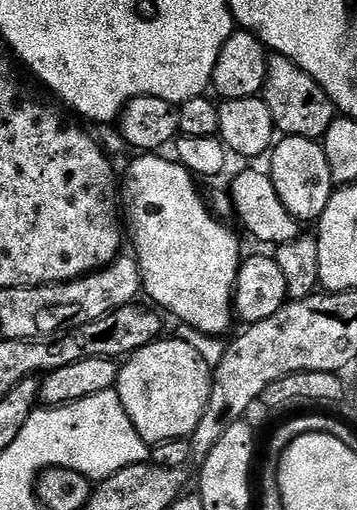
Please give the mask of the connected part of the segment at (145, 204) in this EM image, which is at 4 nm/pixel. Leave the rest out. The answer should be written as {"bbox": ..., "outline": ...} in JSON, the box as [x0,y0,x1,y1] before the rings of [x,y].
{"bbox":[120,152,244,334],"outline":[[[142,152],[126,170],[126,179],[120,182],[120,206],[124,211],[124,226],[128,238],[134,241],[133,257],[142,273],[142,290],[155,307],[163,306],[182,322],[187,322],[202,334],[222,334],[235,321],[234,285],[240,259],[244,251],[238,247],[238,238],[225,221],[219,220],[206,207],[203,195],[194,185],[196,179],[176,160],[154,152]]]}

